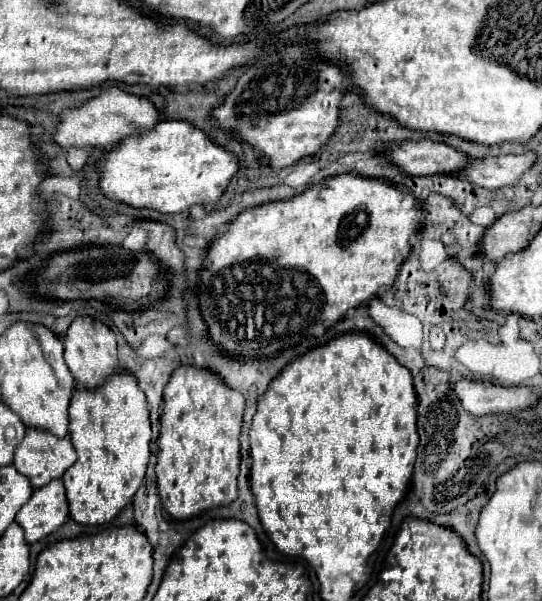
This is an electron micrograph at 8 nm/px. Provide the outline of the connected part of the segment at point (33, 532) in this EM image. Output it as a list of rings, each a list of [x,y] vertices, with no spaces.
[[[62,479],[34,489],[32,497],[16,513],[16,523],[24,529],[28,543],[36,543],[54,533],[68,517],[68,501]]]

